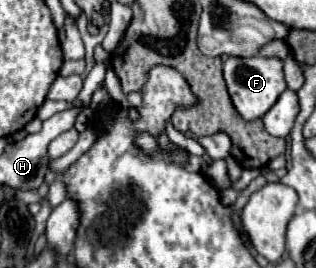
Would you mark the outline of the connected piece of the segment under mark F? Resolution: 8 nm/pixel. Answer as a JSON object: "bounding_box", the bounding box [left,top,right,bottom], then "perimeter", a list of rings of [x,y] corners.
{"bounding_box":[223,56,285,120],"perimeter":[[[263,56],[227,58],[223,62],[223,78],[237,114],[245,120],[261,118],[277,102],[279,94],[285,90],[283,62],[279,58],[263,58]]]}

